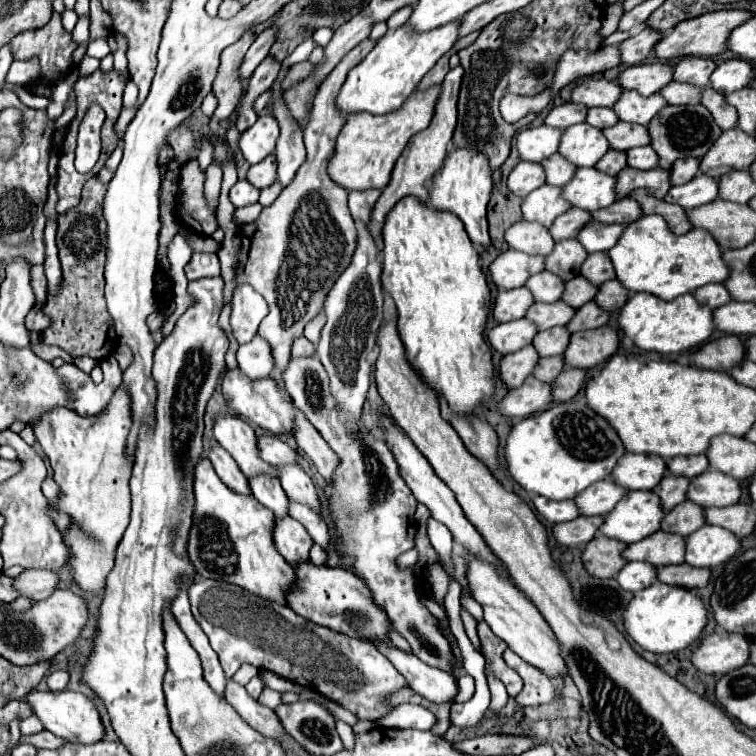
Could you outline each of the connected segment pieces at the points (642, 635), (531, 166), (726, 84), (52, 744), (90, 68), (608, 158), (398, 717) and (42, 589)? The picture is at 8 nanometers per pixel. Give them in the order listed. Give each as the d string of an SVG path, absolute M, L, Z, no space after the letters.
M652 582L648 588L634 592L634 598L624 610L624 630L626 634L644 650L654 654L678 652L688 648L706 626L706 608L694 590L668 586L662 582Z
M518 162L516 168L508 176L508 190L516 196L526 196L532 190L544 184L546 176L542 176L542 166L534 162Z
M730 58L718 64L718 68L712 72L710 86L720 94L730 94L738 88L746 88L750 78L752 78L752 66L746 60Z
M42 730L40 734L34 734L34 736L20 736L18 744L22 744L22 742L34 744L36 748L58 748L58 746L66 744L66 740L58 740L58 736L50 734L48 730Z
M84 54L84 58L82 58L82 60L80 60L80 64L78 64L78 76L80 76L80 78L90 76L90 74L98 68L98 64L100 64L100 60L90 58L88 54Z
M608 150L608 152L598 160L598 164L596 164L594 168L598 168L598 170L604 172L604 174L616 176L622 168L626 168L626 154L624 154L624 152L618 152L618 150Z
M400 704L400 706L396 706L396 710L390 716L384 716L376 724L384 726L384 728L400 728L400 730L404 730L404 728L430 730L436 724L436 716L422 706Z
M26 570L14 580L14 588L32 600L46 600L58 588L60 578L52 570Z

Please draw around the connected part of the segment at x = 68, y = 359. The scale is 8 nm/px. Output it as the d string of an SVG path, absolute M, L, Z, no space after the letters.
M44 343L31 346L32 351L45 361L52 362L56 357L61 357L66 363L73 363L74 358L57 346L49 346Z

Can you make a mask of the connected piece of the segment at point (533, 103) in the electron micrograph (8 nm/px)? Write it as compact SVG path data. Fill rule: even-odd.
M544 90L544 92L540 92L538 96L532 96L532 98L506 94L502 98L502 102L500 102L500 112L502 112L502 116L504 116L506 122L518 122L528 112L540 112L540 110L544 110L550 102L552 102L550 90Z

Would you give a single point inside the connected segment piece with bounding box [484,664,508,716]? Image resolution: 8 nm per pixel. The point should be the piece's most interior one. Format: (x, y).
(499, 696)

